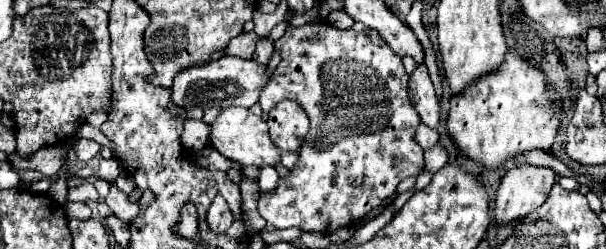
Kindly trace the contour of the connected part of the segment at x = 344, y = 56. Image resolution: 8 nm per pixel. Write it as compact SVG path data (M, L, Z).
M329 23L287 27L285 35L275 41L275 51L281 53L281 63L271 83L261 91L259 105L261 109L271 109L275 103L291 99L305 109L311 127L301 143L297 165L287 177L279 179L271 193L261 193L257 209L269 225L279 229L299 227L301 231L333 233L339 227L349 227L363 219L371 209L391 197L403 179L423 171L423 149L413 139L421 121L407 95L409 75L403 69L401 57L389 49L381 35L361 23L343 31Z

